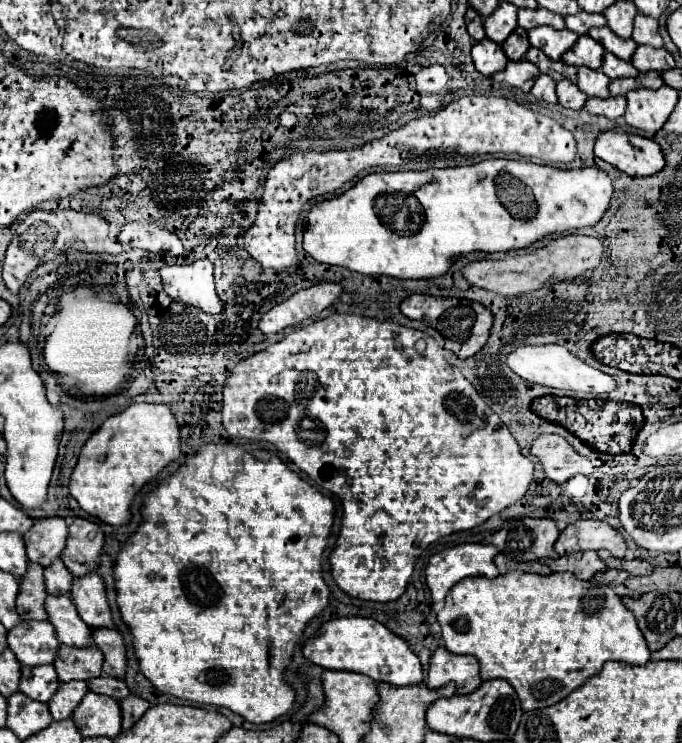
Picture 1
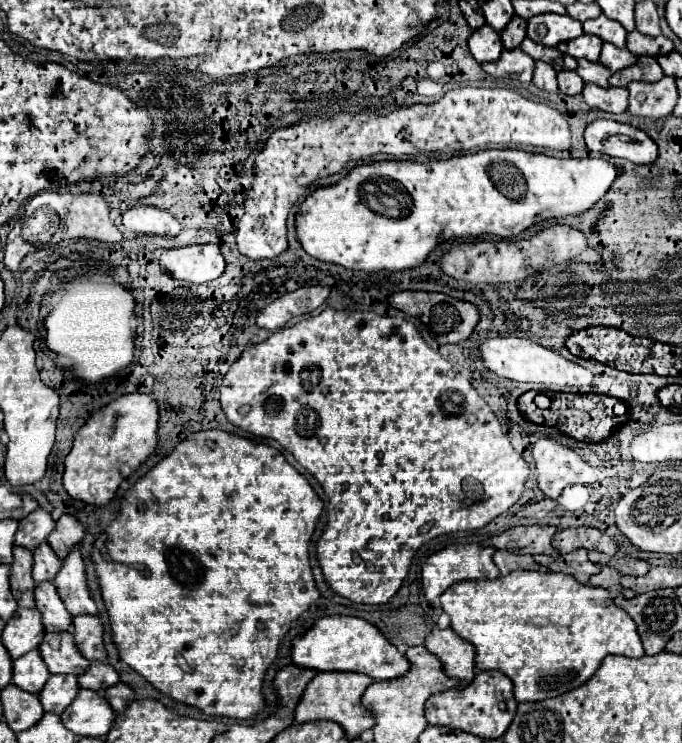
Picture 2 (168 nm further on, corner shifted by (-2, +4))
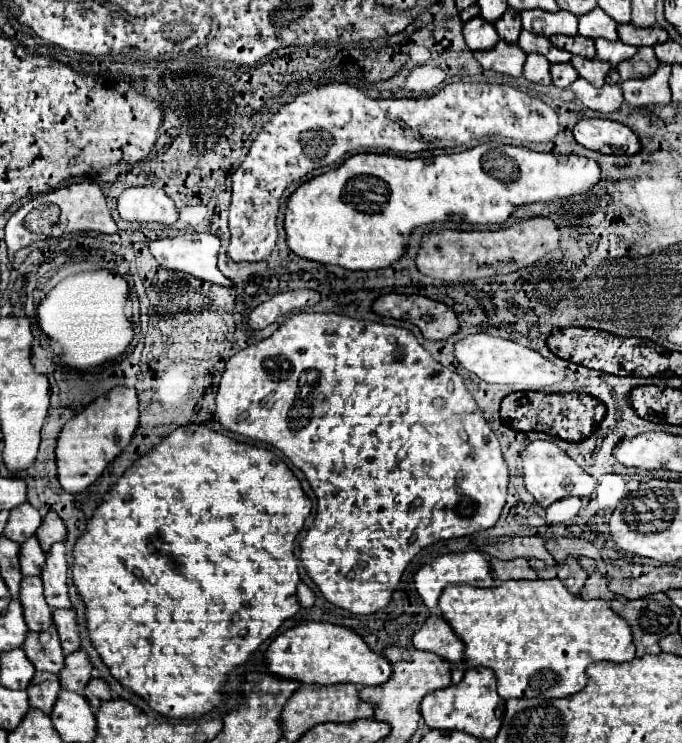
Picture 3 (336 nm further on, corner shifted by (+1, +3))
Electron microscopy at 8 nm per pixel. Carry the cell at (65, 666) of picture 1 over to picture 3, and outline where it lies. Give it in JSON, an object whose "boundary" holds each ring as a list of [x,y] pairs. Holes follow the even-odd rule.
{"boundary":[[[51,626],[45,632],[29,632],[21,646],[31,660],[31,664],[41,672],[57,674],[65,660],[65,654],[59,644],[57,630]]]}

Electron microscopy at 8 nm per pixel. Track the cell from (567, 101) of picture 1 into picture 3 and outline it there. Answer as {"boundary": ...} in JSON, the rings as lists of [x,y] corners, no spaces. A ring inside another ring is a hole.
{"boundary":[[[565,62],[565,64],[551,64],[551,78],[555,86],[567,88],[579,76],[577,76],[577,70],[569,62]]]}

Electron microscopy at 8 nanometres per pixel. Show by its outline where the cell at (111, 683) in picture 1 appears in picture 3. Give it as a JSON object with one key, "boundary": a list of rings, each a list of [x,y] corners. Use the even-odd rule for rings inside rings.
{"boundary":[[[77,650],[77,652],[65,654],[65,666],[57,676],[63,690],[83,694],[85,684],[91,680],[91,672],[93,672],[93,666],[87,654],[83,650]]]}

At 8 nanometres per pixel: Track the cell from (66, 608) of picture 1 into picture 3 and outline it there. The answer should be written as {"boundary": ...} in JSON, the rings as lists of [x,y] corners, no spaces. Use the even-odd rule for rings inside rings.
{"boundary":[[[29,576],[29,578],[21,580],[19,602],[23,606],[25,624],[29,626],[29,630],[49,628],[53,624],[53,620],[51,620],[51,608],[45,604],[43,584],[41,584],[39,576]]]}

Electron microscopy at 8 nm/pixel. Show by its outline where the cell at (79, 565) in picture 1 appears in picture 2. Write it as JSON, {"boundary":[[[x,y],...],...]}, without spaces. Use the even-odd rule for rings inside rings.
{"boundary":[[[62,515],[56,523],[56,529],[52,535],[48,535],[48,543],[54,549],[54,553],[64,561],[70,553],[70,549],[78,547],[86,535],[86,527],[74,517],[74,515]]]}

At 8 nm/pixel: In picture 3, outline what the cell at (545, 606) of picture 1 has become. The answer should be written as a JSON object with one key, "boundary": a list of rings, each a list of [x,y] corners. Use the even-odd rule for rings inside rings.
{"boundary":[[[507,580],[497,588],[469,588],[469,586],[453,586],[453,588],[445,588],[445,592],[441,594],[441,616],[449,622],[449,626],[453,628],[453,632],[463,640],[465,644],[465,652],[463,652],[463,662],[467,666],[485,666],[491,668],[497,676],[497,692],[503,700],[509,698],[567,698],[573,696],[575,692],[579,692],[581,688],[585,688],[587,684],[587,666],[593,662],[629,662],[635,658],[635,646],[633,646],[633,638],[629,632],[629,626],[625,624],[625,620],[621,620],[621,616],[617,616],[611,608],[609,602],[605,600],[581,600],[579,596],[573,596],[567,592],[567,588],[561,584],[561,580]]]}

